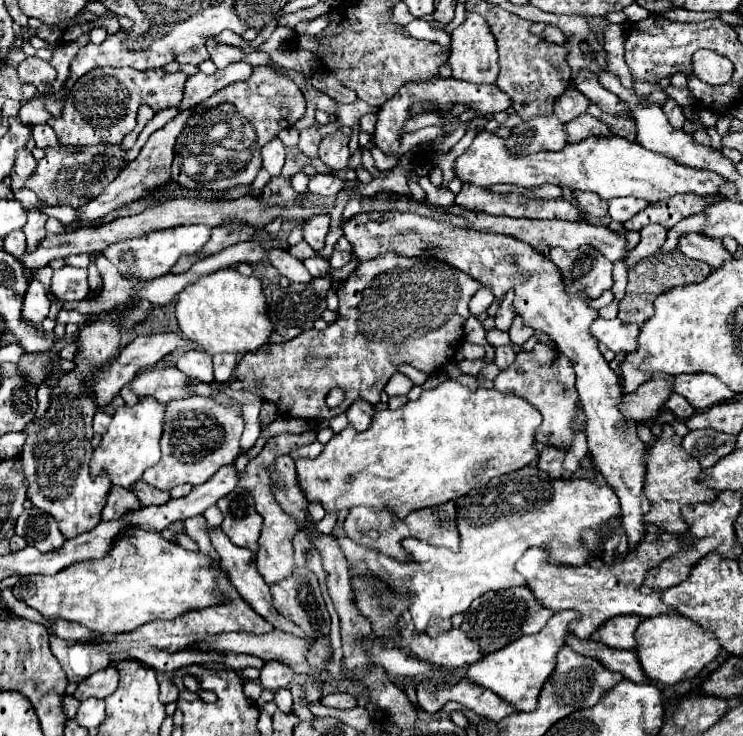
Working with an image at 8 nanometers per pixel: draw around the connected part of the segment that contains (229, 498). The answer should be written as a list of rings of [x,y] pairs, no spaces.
[[[242,487],[230,491],[218,499],[216,507],[222,511],[222,531],[230,537],[230,541],[238,547],[246,547],[250,551],[258,551],[258,537],[262,529],[262,515],[254,507],[254,499]]]

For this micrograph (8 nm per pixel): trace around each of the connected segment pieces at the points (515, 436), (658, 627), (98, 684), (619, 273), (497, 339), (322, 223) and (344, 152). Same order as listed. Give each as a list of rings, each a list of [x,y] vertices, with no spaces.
[[[448,379],[448,381],[444,381],[442,385],[438,385],[438,387],[430,389],[430,391],[422,391],[420,399],[408,401],[402,407],[398,407],[396,411],[392,411],[392,409],[376,411],[370,427],[366,431],[362,431],[362,433],[358,433],[352,425],[348,425],[342,433],[334,435],[328,441],[328,445],[322,449],[322,453],[316,459],[296,459],[296,473],[298,473],[298,481],[300,481],[300,487],[302,487],[304,495],[306,495],[306,499],[308,501],[320,501],[326,511],[342,511],[342,509],[350,509],[354,505],[366,505],[366,507],[374,507],[374,509],[376,507],[390,507],[398,517],[406,517],[408,513],[412,513],[416,509],[442,505],[442,503],[452,501],[452,499],[456,499],[460,495],[466,495],[472,489],[486,485],[492,477],[512,473],[512,471],[522,469],[522,467],[530,465],[532,461],[536,461],[538,459],[538,451],[534,447],[534,433],[536,433],[536,427],[540,425],[540,421],[542,421],[542,415],[538,415],[538,409],[534,409],[530,403],[526,403],[526,399],[522,399],[522,397],[518,397],[514,393],[500,393],[498,389],[482,389],[482,387],[472,391],[472,389],[464,387],[460,381]]]
[[[678,613],[674,615],[658,615],[654,619],[644,619],[638,627],[638,659],[642,661],[642,669],[650,675],[652,681],[674,685],[684,679],[696,677],[710,661],[720,653],[720,643],[716,635],[706,631],[700,623],[692,619],[684,619]]]
[[[106,667],[106,669],[102,669],[102,671],[96,671],[94,675],[90,675],[88,679],[84,679],[80,685],[78,685],[78,689],[76,689],[76,697],[82,701],[82,699],[88,699],[88,697],[98,697],[98,699],[104,699],[104,697],[108,697],[116,687],[118,687],[118,679],[120,679],[120,675],[118,675],[118,671],[116,671],[116,667]]]
[[[624,259],[620,263],[614,263],[614,285],[612,285],[612,291],[614,291],[614,301],[620,301],[624,297],[624,291],[626,291],[626,265],[624,265]]]
[[[494,327],[494,329],[490,329],[490,331],[486,331],[486,341],[488,341],[490,345],[494,345],[494,347],[510,343],[510,339],[508,339],[508,333],[506,333],[506,331],[498,331],[496,327]]]
[[[316,215],[304,223],[304,241],[312,249],[322,249],[324,247],[324,237],[328,235],[330,227],[330,215]]]
[[[336,131],[334,135],[324,137],[320,141],[318,155],[320,155],[320,159],[324,161],[326,167],[330,167],[330,169],[346,169],[348,159],[350,159],[348,137],[342,135],[340,131]]]

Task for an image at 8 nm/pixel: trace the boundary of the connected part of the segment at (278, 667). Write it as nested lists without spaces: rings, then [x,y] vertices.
[[[266,663],[260,671],[260,685],[264,689],[272,689],[272,691],[278,691],[282,687],[288,687],[290,683],[294,683],[296,675],[294,671],[290,671],[290,667],[286,667],[284,663]]]

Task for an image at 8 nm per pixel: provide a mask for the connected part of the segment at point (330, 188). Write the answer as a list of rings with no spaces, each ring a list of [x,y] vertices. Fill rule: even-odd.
[[[316,173],[314,177],[310,177],[308,189],[310,193],[318,195],[338,195],[338,191],[342,189],[342,179],[332,173]]]

